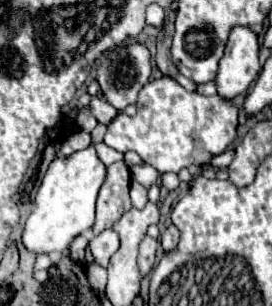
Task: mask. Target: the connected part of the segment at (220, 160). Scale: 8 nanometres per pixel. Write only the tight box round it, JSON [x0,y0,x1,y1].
[201,149,233,169]

